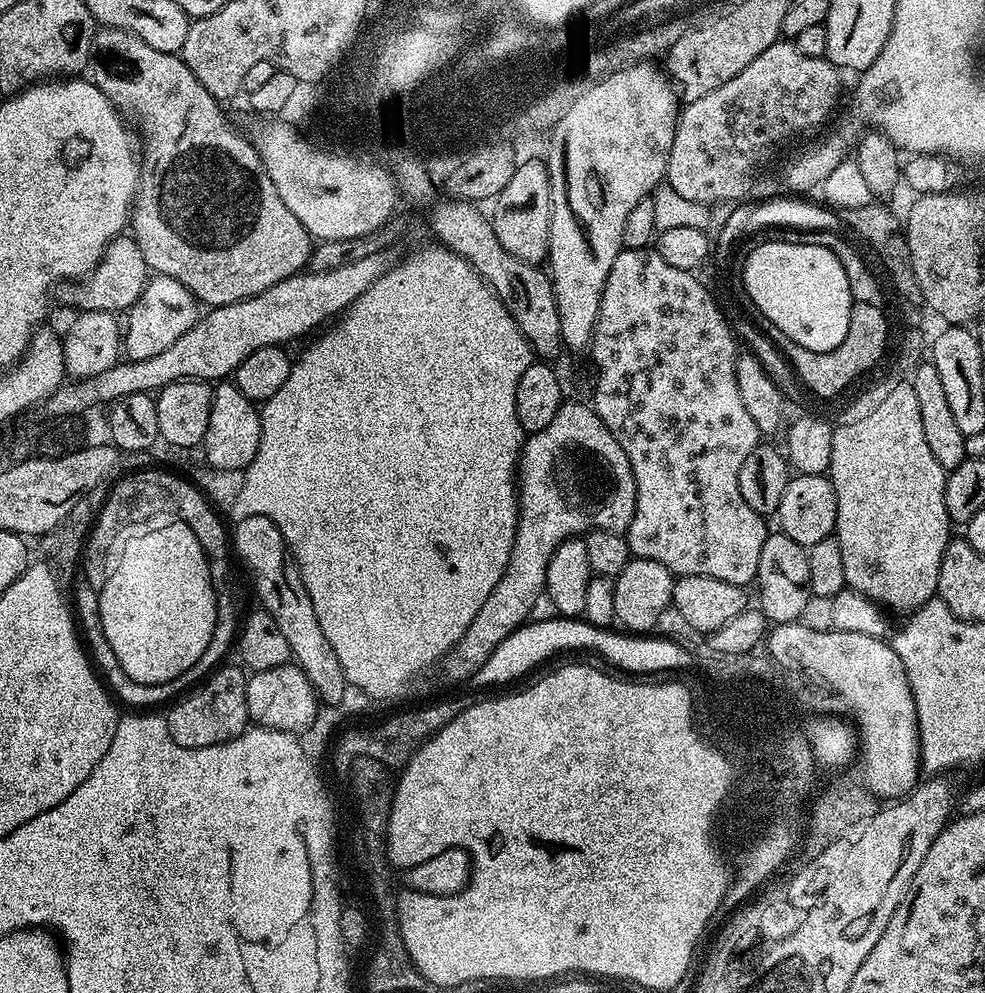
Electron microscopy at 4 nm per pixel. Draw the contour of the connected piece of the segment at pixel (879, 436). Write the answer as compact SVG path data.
M911 383L896 384L865 416L860 416L857 420L852 420L849 424L836 424L832 430L832 453L830 454L830 479L834 486L836 495L836 530L835 538L838 546L842 546L842 567L846 570L846 585L853 588L855 592L860 592L866 598L870 598L875 604L883 606L885 609L893 608L896 612L911 614L920 608L927 600L933 599L937 595L938 574L940 573L940 563L944 557L944 552L948 548L950 539L950 521L946 510L946 494L944 493L944 482L946 473L944 468L930 454L930 446L926 443L926 433L922 430L922 412L918 410L918 398L914 395Z

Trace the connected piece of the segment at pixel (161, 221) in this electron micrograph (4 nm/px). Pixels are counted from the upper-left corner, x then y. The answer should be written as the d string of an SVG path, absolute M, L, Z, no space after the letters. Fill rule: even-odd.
M100 26L97 27L92 39L86 72L92 83L96 84L98 90L102 90L104 97L116 107L117 112L128 118L140 116L141 133L139 132L139 135L142 137L140 181L136 187L136 196L132 200L130 235L135 240L138 250L142 250L142 258L146 258L148 267L153 273L173 276L178 282L182 282L182 286L186 286L186 290L192 292L201 305L208 304L204 306L217 308L223 304L233 304L239 300L257 296L259 292L282 282L287 276L295 276L307 265L314 247L313 237L308 235L302 222L298 222L298 218L294 218L294 214L290 214L290 210L286 210L286 202L282 202L282 198L278 198L278 190L266 174L255 143L248 141L247 144L228 125L228 120L224 117L223 110L220 109L223 108L221 101L208 93L206 86L202 86L202 82L198 82L198 78L194 78L190 66L186 66L186 62L177 53L154 50L154 46L146 46L146 42L142 42L142 38L138 38L134 34L123 32L117 28Z

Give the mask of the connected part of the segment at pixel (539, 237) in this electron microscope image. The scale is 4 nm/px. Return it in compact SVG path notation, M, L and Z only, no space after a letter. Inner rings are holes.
M536 160L517 163L514 178L506 190L494 201L496 209L490 212L494 233L498 241L514 258L539 265L548 258L548 231L552 217L552 191L548 181L548 165Z

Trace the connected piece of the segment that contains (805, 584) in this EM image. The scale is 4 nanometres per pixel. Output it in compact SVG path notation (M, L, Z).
M769 531L766 542L762 542L762 554L758 557L754 588L760 591L758 607L764 613L765 621L773 625L799 621L803 617L800 615L808 608L808 600L813 599L808 549L794 542L794 538L790 538L785 532Z

